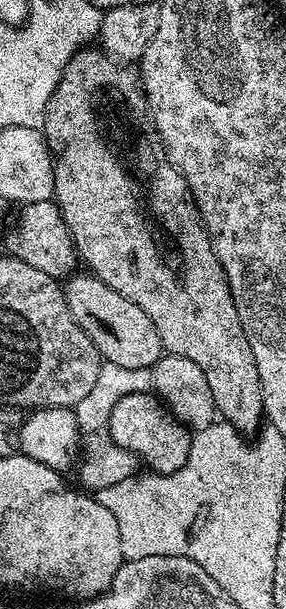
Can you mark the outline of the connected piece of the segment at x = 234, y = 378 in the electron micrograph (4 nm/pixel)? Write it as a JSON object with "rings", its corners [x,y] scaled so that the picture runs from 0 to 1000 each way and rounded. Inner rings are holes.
{"rings":[[[290,79],[269,82],[238,99],[217,130],[196,138],[182,158],[168,164],[168,177],[154,184],[154,204],[143,215],[161,225],[164,243],[185,255],[192,309],[185,330],[199,332],[210,348],[224,355],[224,368],[238,381],[259,391],[259,407],[273,412],[276,425],[301,430],[297,442],[325,450],[378,473],[420,479],[420,486],[448,486],[462,499],[503,506],[503,514],[531,532],[559,545],[570,576],[584,581],[643,585],[671,591],[713,611],[727,624],[727,637],[741,637],[741,657],[748,672],[787,691],[797,691],[850,716],[874,716],[920,698],[923,693],[923,650],[909,631],[909,611],[895,604],[895,585],[881,585],[881,565],[867,565],[867,552],[839,532],[839,519],[825,512],[825,499],[811,493],[811,479],[797,473],[797,460],[783,453],[783,440],[741,407],[734,384],[706,366],[706,356],[692,351],[692,342],[678,327],[664,322],[664,312],[650,305],[643,289],[608,274],[608,264],[580,253],[580,240],[566,235],[566,225],[552,222],[552,212],[524,195],[524,182],[510,177],[510,154],[497,149],[497,131],[486,117],[465,107],[406,102],[381,95],[367,82],[353,79]]]}

